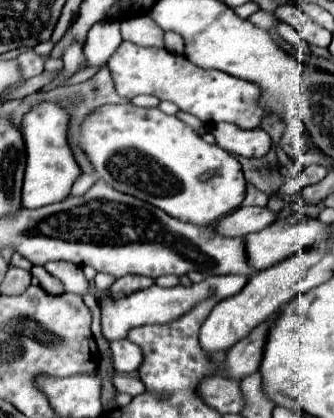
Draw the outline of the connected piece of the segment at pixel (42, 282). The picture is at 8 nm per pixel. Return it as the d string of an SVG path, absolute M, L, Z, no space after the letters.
M33 266L33 276L39 280L39 286L47 292L47 294L63 294L65 292L65 286L63 286L63 282L61 280L57 280L55 276L51 276L45 268L37 268L37 266Z

